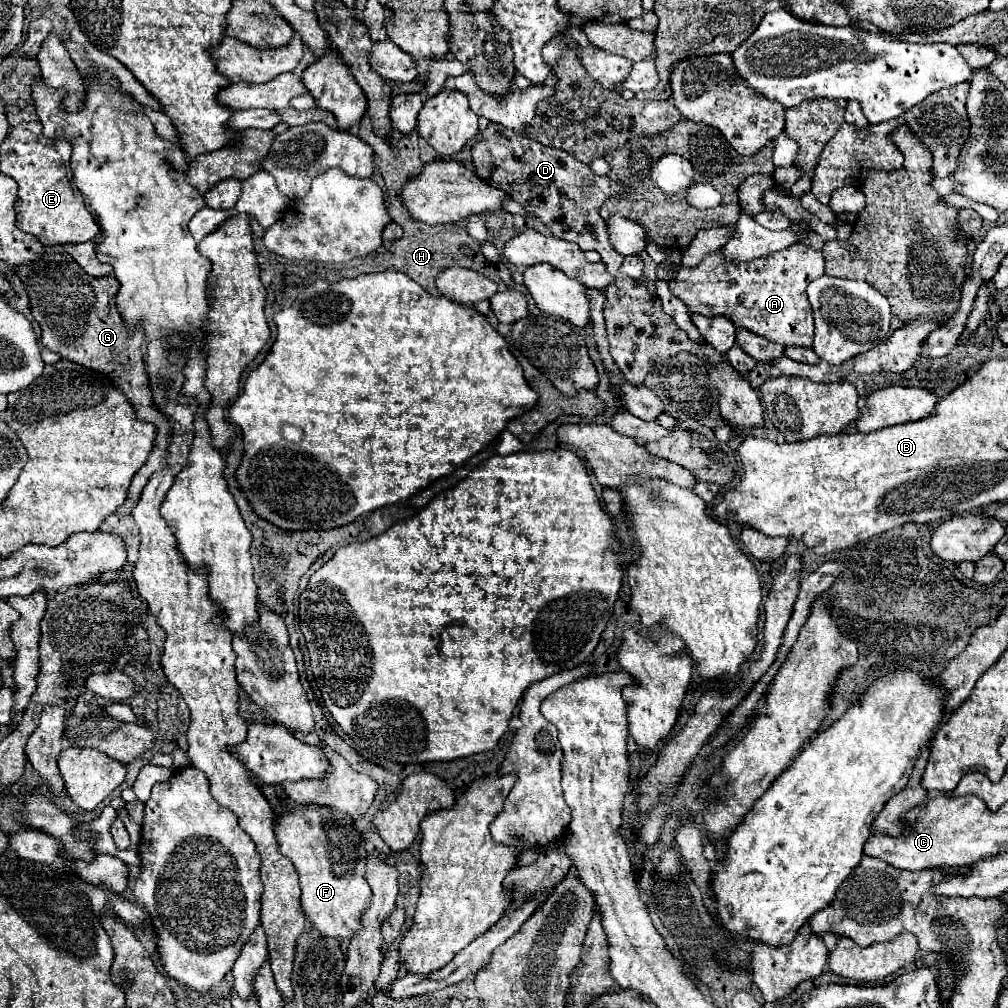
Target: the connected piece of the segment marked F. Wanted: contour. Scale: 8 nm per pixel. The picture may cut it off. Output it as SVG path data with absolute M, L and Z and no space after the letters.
M296 806L292 816L276 820L276 834L280 850L288 856L300 874L302 886L302 910L310 924L324 936L338 936L338 940L350 940L354 932L362 930L360 912L368 906L370 888L364 880L364 858L368 846L360 832L348 820L332 812L332 808L308 808Z

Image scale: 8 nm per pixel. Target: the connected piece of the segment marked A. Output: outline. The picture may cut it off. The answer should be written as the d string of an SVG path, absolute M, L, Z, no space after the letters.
M806 244L762 256L750 262L728 262L720 250L704 256L696 268L680 268L670 290L694 314L726 316L738 328L750 330L782 346L812 346L814 316L806 286L824 274L824 256Z

